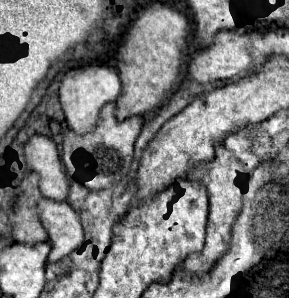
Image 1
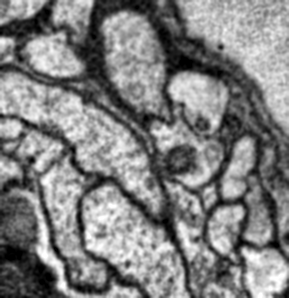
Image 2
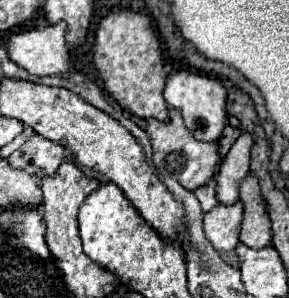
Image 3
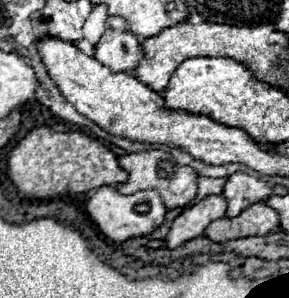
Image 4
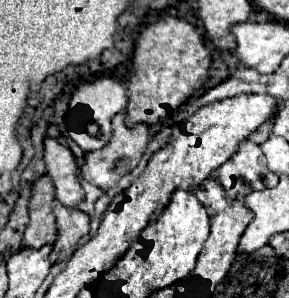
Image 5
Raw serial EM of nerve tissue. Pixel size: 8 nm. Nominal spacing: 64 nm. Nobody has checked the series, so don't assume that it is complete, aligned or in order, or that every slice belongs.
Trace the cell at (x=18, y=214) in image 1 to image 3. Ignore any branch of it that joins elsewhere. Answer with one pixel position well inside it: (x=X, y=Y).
(x=256, y=227)

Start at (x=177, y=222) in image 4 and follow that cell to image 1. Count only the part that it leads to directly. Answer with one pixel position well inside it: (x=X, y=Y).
(x=40, y=155)

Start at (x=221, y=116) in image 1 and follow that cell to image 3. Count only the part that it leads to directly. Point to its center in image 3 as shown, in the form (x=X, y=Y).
(x=102, y=147)

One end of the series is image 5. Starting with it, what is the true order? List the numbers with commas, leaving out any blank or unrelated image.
5, 4, 3, 2, 1

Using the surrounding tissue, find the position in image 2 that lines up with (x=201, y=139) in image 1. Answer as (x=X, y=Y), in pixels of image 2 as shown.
(x=87, y=139)

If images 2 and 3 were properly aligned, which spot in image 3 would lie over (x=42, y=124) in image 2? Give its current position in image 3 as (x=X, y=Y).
(x=42, y=124)

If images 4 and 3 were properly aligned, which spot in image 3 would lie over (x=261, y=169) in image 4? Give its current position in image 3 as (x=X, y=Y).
(x=207, y=251)

